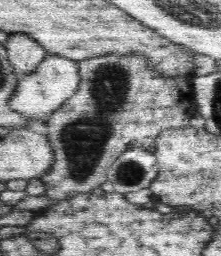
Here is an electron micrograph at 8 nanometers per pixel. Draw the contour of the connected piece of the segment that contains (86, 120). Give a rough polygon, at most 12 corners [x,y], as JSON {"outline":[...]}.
{"outline":[[138,52],[77,61],[45,122],[52,206],[102,188],[198,114],[191,78]]}

